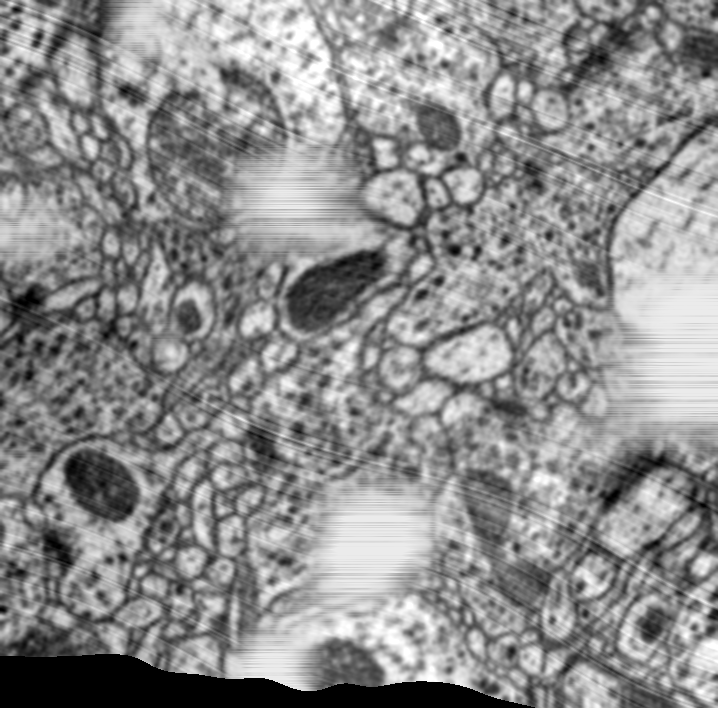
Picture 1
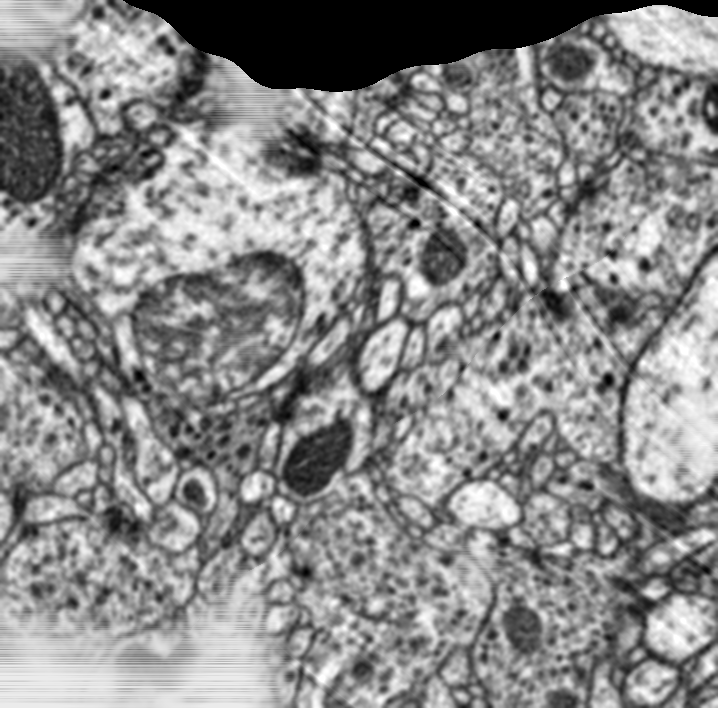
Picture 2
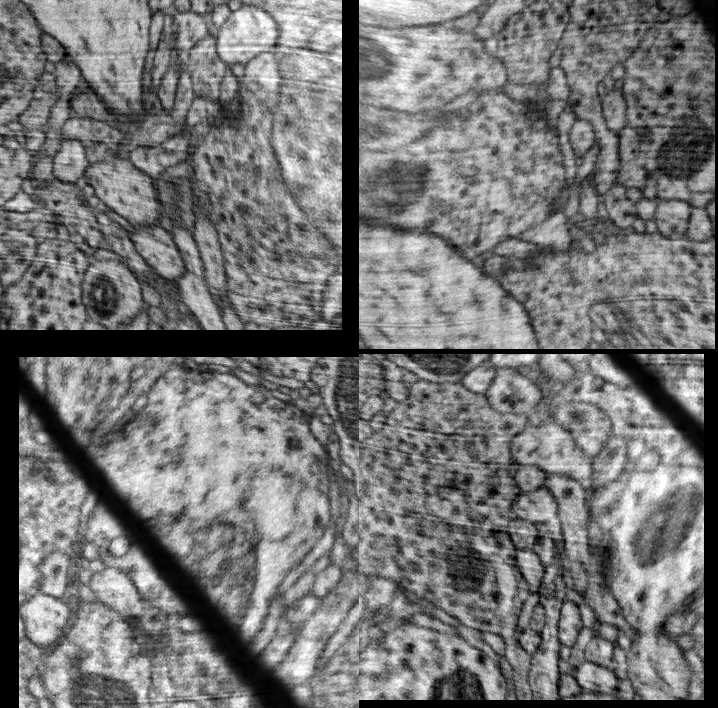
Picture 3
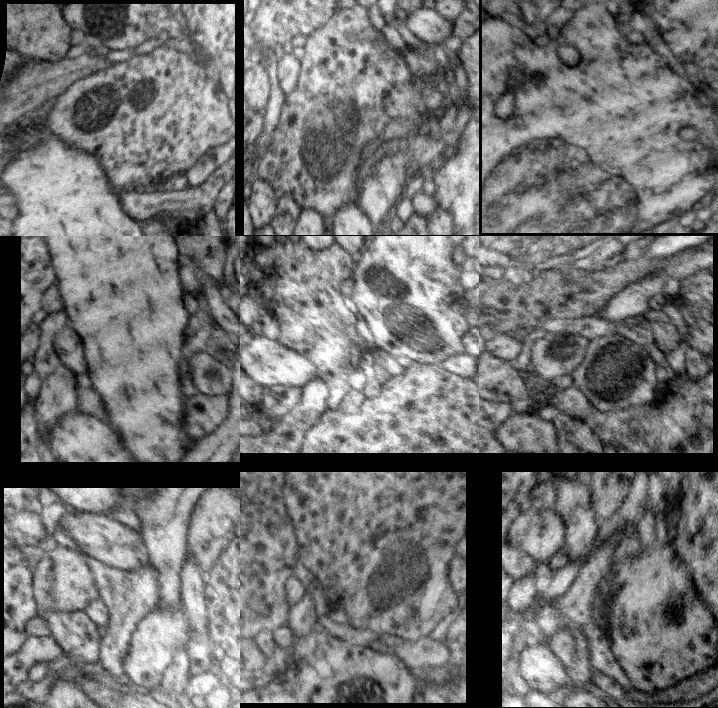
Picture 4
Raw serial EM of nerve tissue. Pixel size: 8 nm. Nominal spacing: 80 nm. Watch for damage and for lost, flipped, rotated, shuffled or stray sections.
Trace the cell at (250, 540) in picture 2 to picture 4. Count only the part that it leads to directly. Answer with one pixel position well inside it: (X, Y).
(495, 382)

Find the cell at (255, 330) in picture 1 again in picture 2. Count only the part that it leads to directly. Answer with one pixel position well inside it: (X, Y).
(258, 488)

